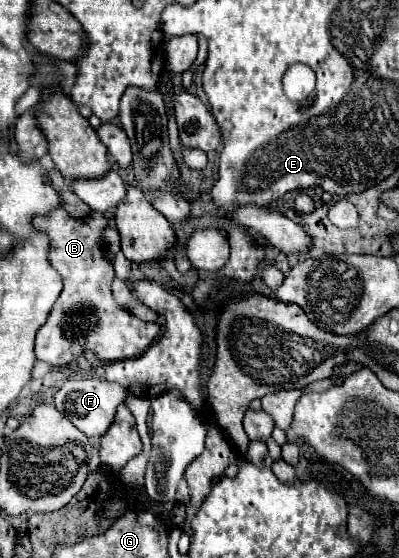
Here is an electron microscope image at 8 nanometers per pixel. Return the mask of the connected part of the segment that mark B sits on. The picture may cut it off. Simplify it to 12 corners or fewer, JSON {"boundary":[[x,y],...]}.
{"boundary":[[101,213],[35,215],[65,283],[37,333],[53,367],[143,355],[161,329],[121,311]]}

